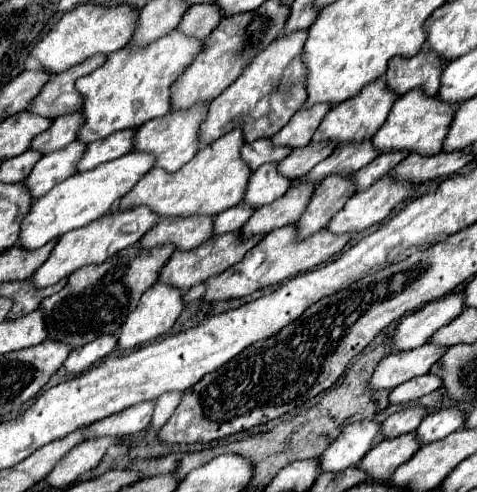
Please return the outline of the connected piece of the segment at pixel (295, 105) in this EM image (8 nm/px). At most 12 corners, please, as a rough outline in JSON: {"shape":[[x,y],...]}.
{"shape":[[306,31],[274,39],[210,103],[200,141],[276,135],[306,103]]}

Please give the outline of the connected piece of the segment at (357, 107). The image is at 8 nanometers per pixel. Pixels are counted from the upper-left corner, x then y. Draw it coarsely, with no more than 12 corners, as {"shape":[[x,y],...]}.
{"shape":[[386,79],[332,107],[312,141],[362,141],[388,117],[398,95]]}

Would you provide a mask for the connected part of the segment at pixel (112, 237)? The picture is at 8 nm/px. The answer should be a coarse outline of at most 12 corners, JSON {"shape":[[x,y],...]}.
{"shape":[[108,213],[60,237],[32,275],[42,289],[138,243],[160,219]]}

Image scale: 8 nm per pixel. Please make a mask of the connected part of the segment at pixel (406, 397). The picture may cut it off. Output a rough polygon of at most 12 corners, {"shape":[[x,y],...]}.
{"shape":[[440,375],[414,377],[390,393],[392,403],[414,401],[442,383]]}

